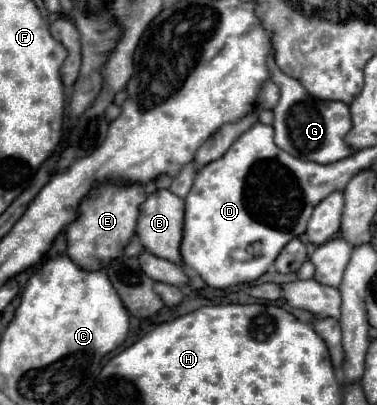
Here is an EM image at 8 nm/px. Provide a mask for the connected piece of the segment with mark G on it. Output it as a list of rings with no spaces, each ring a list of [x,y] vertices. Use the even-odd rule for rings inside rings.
[[[269,58],[269,72],[271,72],[271,80],[281,90],[279,104],[273,108],[273,114],[275,114],[275,122],[273,122],[275,144],[281,150],[289,152],[295,158],[311,160],[311,162],[317,162],[317,164],[333,164],[337,160],[343,160],[343,158],[355,154],[355,150],[345,142],[345,136],[351,130],[351,114],[349,114],[347,104],[343,104],[343,102],[323,102],[319,98],[313,98],[295,78],[285,76],[277,68],[273,58]]]

